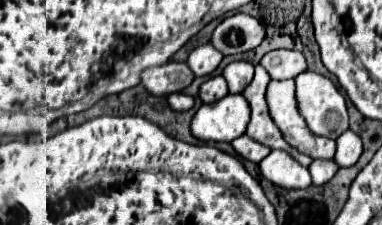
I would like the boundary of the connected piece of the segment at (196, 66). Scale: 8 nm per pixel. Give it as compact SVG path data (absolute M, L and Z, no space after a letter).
M200 44L190 52L186 64L194 76L208 76L218 68L220 60L222 54L216 48L212 48L212 44Z

